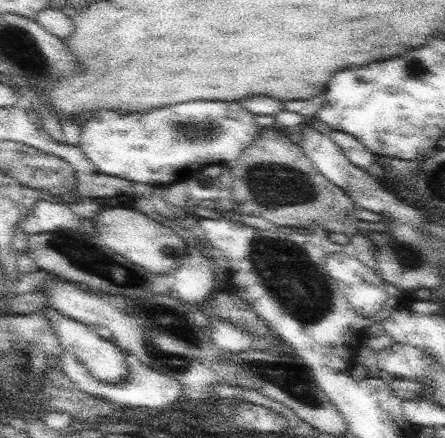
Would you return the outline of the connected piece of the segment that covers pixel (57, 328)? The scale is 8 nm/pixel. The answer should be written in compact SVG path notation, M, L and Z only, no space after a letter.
M49 306L43 309L44 315L50 319L50 325L54 328L54 335L58 337L63 350L74 354L87 367L88 372L98 382L106 382L110 385L120 384L126 374L128 374L128 364L126 363L126 354L112 339L104 339L98 335L94 326L80 323L64 316L60 311Z

